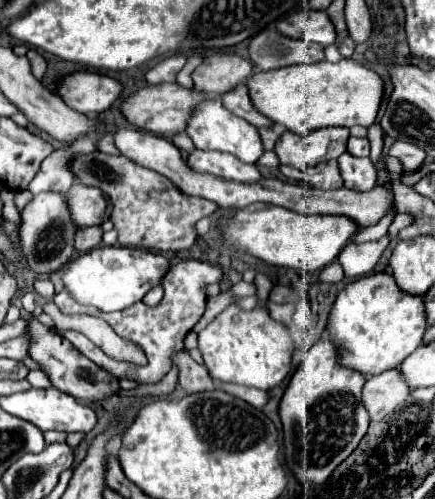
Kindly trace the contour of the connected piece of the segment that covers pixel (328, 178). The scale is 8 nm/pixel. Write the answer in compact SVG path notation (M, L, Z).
M335 159L327 161L327 163L319 163L315 167L309 167L303 173L305 173L305 181L315 189L331 191L331 189L343 187L343 179L339 175L339 167L337 167Z

